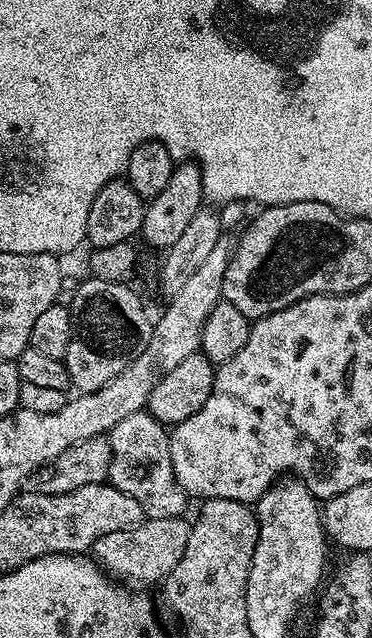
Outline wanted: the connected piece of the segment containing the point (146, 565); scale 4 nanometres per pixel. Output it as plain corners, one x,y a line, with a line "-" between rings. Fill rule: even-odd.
183,515
160,519
144,518
143,522
135,527
117,529
117,533
105,533
105,537
101,537
91,546
90,554
104,571
128,584
162,584
173,565
181,561
181,553
185,553
185,544
189,542
191,523
185,520

